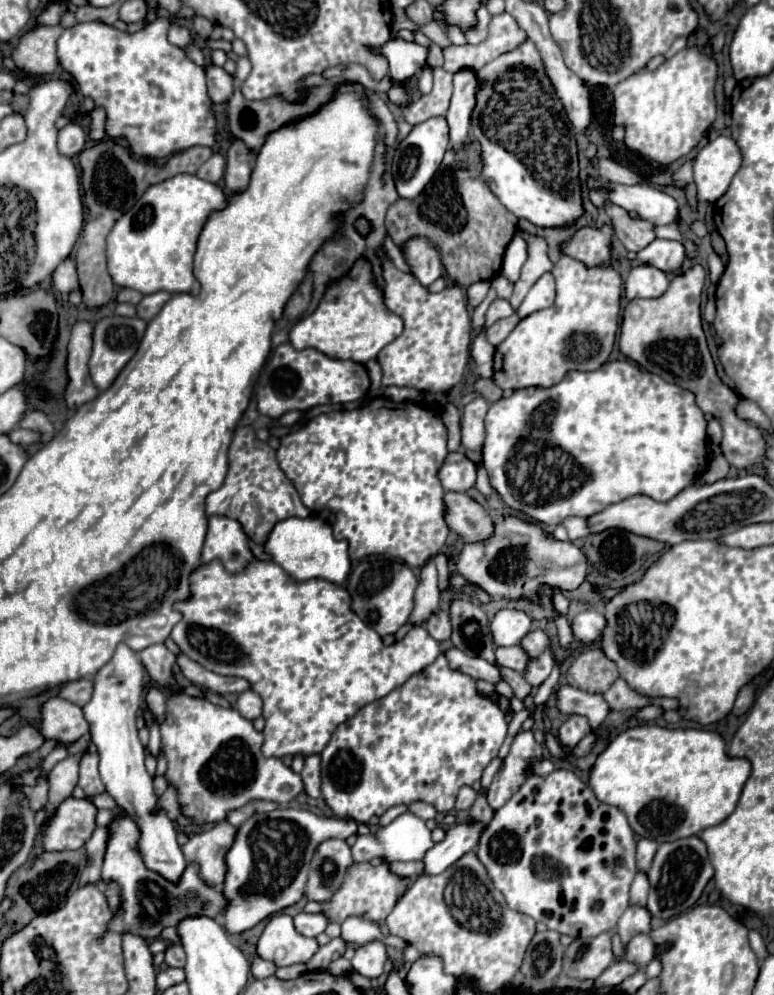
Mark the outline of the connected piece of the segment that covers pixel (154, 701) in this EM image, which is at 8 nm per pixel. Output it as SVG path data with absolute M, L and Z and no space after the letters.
M152 685L146 693L146 703L148 703L150 711L158 717L158 721L162 721L164 715L166 715L166 697L164 697L164 693L158 687Z

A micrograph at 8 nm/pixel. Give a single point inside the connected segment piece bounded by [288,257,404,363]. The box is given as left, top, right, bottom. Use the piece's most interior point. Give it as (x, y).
(351, 321)

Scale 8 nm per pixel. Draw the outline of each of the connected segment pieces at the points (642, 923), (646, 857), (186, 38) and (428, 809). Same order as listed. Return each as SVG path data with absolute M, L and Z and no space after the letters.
M630 905L624 915L620 917L618 921L618 927L616 927L616 933L620 935L622 939L622 945L626 947L628 941L634 937L634 935L640 935L640 933L648 933L652 927L650 927L650 913L642 907L636 907L636 905Z
M640 839L638 841L638 847L636 847L636 861L638 861L638 869L648 873L650 865L652 865L652 859L656 855L656 849L658 849L658 843L656 841L650 841L650 839Z
M172 23L168 30L168 40L172 45L176 45L176 47L186 47L186 45L190 45L192 43L192 39L190 39L190 31L186 29L186 27L182 27L182 25L178 25L178 23Z
M416 801L416 803L408 805L408 811L410 811L410 813L414 813L416 817L424 819L424 821L428 821L428 819L434 819L434 817L436 817L436 809L434 809L432 805L428 805L428 803L422 803L422 801Z

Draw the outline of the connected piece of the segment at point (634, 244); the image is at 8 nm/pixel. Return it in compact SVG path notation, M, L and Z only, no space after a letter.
M604 203L602 209L610 217L616 237L620 239L620 243L628 251L636 253L636 251L644 249L652 239L656 239L652 223L636 219L636 217L630 217L628 211L624 211L622 207L618 207L614 203Z

